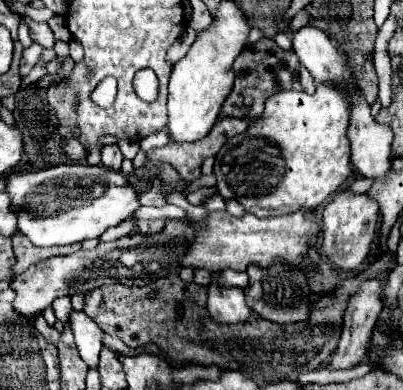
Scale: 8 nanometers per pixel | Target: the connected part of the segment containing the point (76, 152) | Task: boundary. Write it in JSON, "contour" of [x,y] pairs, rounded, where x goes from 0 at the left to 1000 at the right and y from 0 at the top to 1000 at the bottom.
{"contour":[[[164,359],[164,405],[169,410],[203,410],[203,405],[213,405],[213,385],[208,385],[208,374],[194,364],[194,359]]]}

